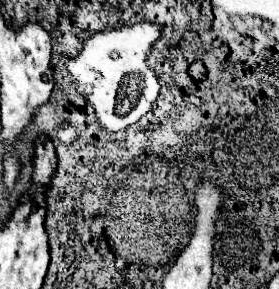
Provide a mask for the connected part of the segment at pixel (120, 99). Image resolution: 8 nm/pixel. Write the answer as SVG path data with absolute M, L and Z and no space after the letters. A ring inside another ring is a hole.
M139 22L131 26L121 26L113 30L97 32L91 40L87 40L83 52L77 58L67 60L67 70L71 72L77 92L87 96L87 100L95 106L99 116L99 124L111 132L125 130L127 126L139 122L153 106L159 96L159 78L147 66L147 58L161 38L163 28L151 22ZM81 72L85 78L79 78Z

